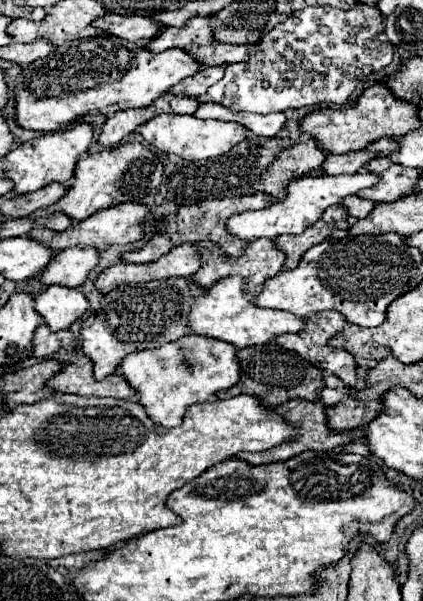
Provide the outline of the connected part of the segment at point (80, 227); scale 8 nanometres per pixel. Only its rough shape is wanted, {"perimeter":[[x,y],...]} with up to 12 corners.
{"perimeter":[[147,206],[95,212],[65,232],[33,228],[27,238],[59,252],[85,244],[103,252],[143,236]]}

